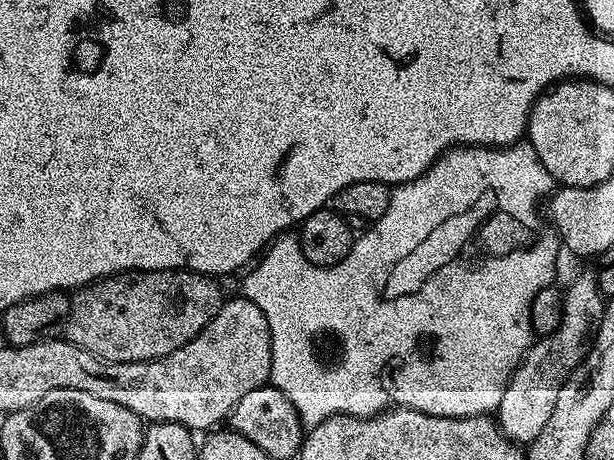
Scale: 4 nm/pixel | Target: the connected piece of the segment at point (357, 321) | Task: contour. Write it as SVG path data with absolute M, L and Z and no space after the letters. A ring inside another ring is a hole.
M522 139L516 145L504 147L467 145L448 149L423 175L396 186L390 192L387 211L383 211L383 215L379 215L379 219L366 228L369 230L362 237L360 234L354 240L351 251L347 251L342 261L331 267L312 265L301 253L296 232L278 233L260 254L256 264L244 274L246 277L241 281L239 293L255 303L255 307L259 307L259 311L263 311L267 319L267 327L271 331L269 381L279 391L283 391L287 399L291 399L302 426L319 425L326 417L338 417L340 413L348 417L374 417L390 407L414 409L436 417L484 417L492 414L499 407L499 399L503 399L503 391L507 391L507 383L517 369L517 364L525 358L526 351L535 340L529 318L531 303L535 295L543 291L543 287L554 284L555 281L553 276L557 273L559 238L552 224L542 214L542 218L537 214L537 204L541 200L542 204L550 196L554 185L553 177L547 167L543 167L539 155L535 155L535 147L531 147L528 140ZM315 326L337 340L337 345L341 348L335 353L336 361L338 357L337 365L336 361L324 365L315 360L318 346L309 342L309 335Z

